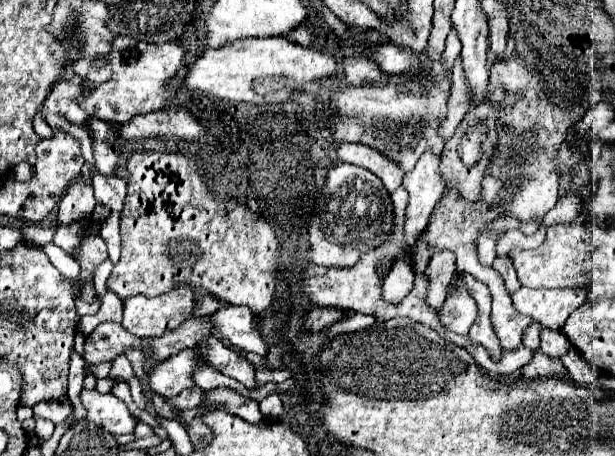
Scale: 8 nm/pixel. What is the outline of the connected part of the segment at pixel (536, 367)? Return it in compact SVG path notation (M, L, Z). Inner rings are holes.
M535 350L529 364L523 366L523 376L531 380L533 378L563 378L565 366L561 364L559 358L549 358L541 350Z

